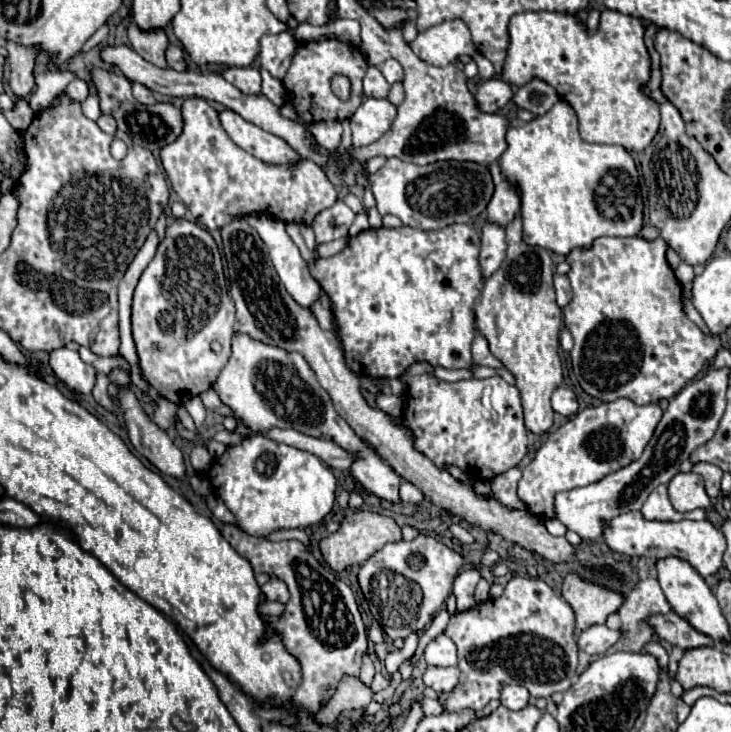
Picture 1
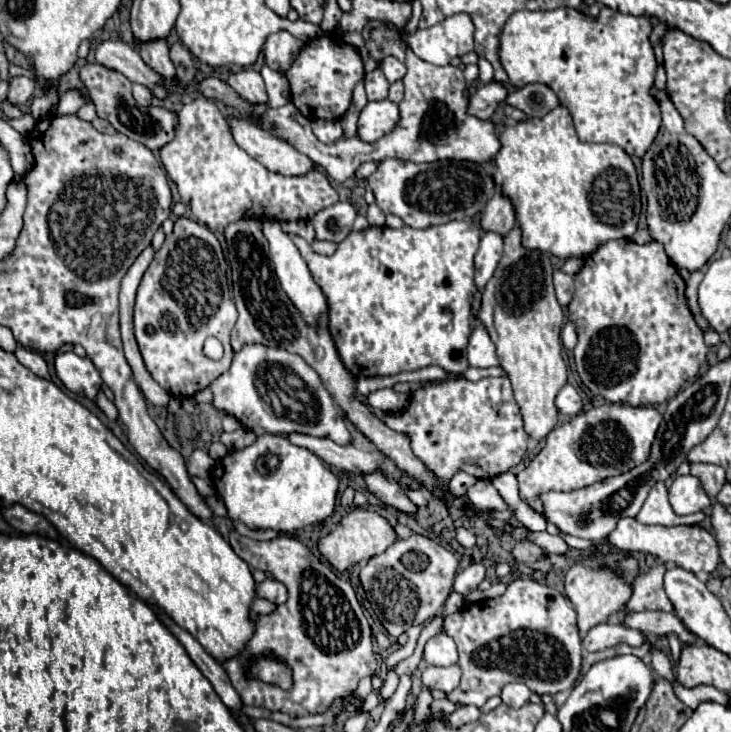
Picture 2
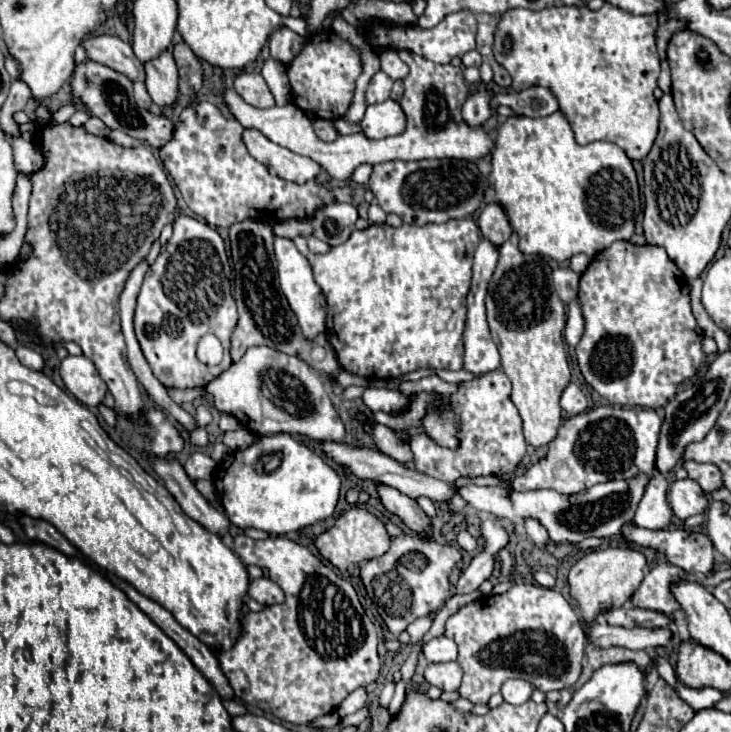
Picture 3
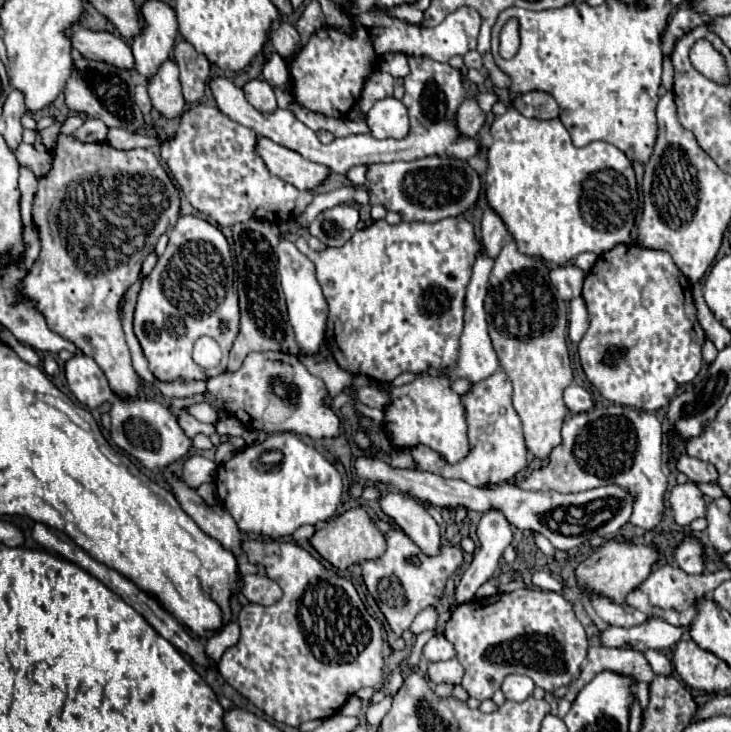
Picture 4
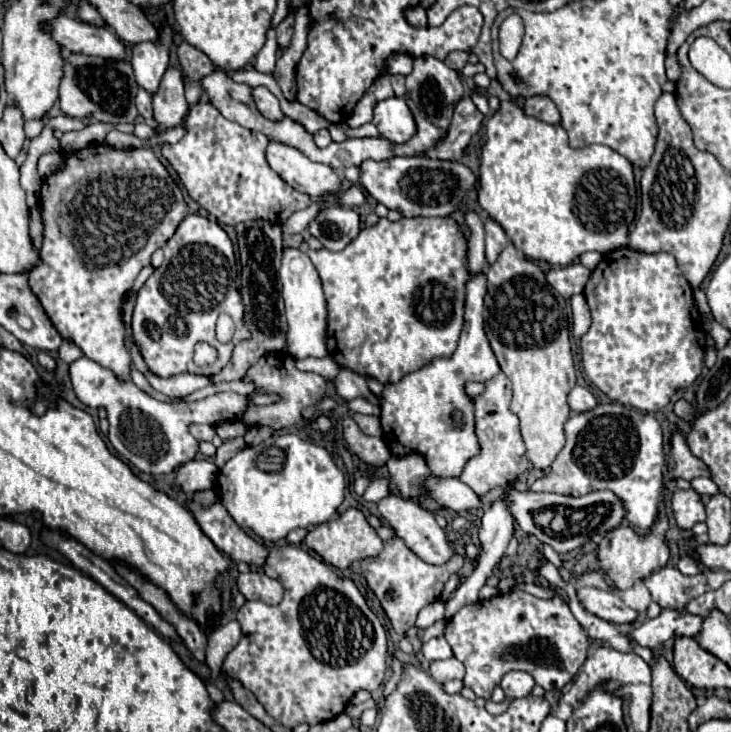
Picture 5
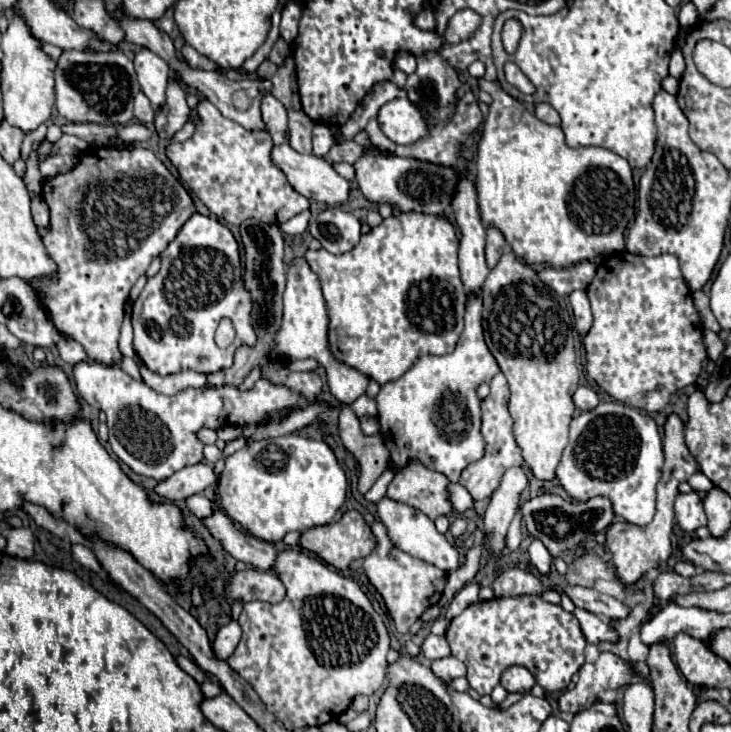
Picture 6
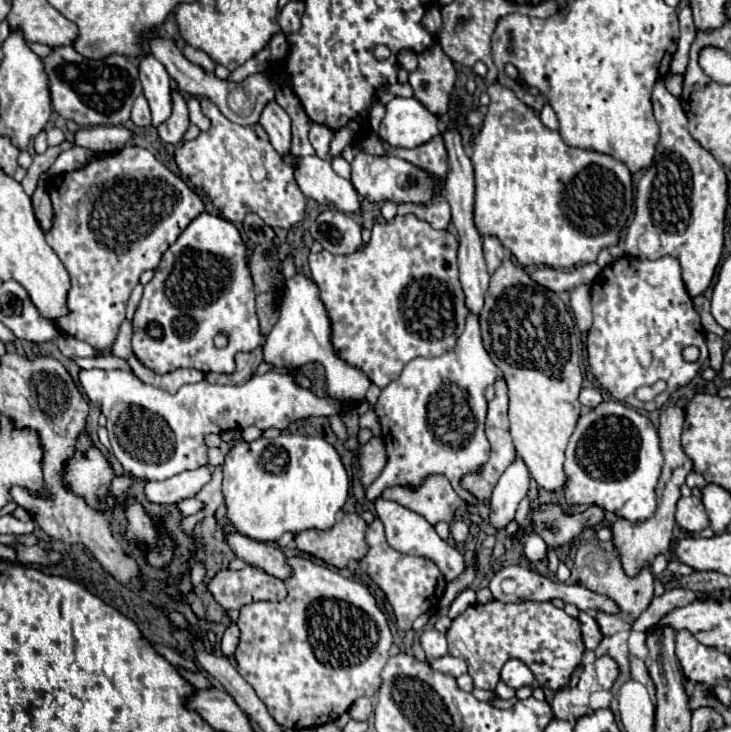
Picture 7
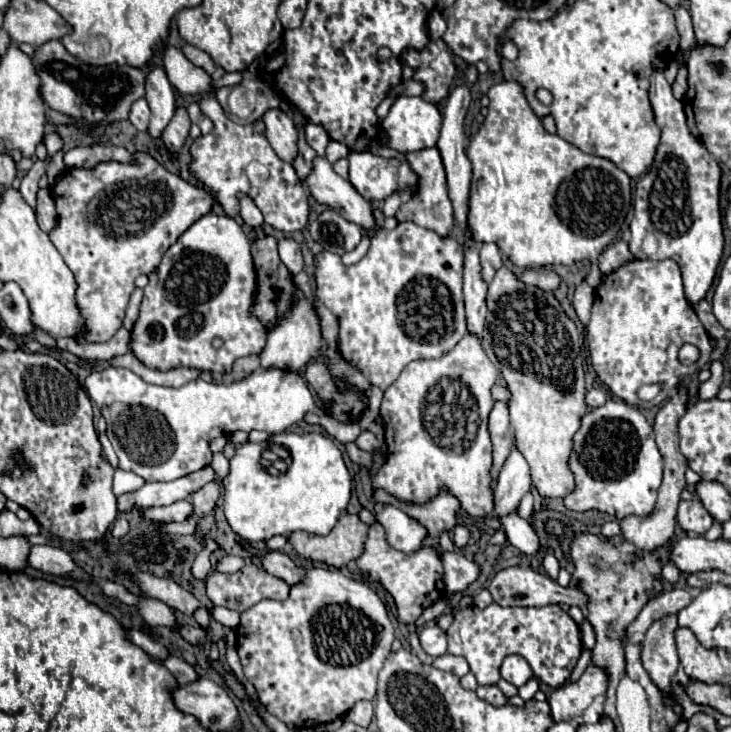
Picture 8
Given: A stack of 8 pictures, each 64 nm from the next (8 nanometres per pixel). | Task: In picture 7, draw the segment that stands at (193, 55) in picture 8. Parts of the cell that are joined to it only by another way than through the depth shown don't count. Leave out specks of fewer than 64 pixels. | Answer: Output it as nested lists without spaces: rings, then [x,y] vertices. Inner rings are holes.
[[[186,46],[186,48],[184,48],[184,56],[186,56],[192,64],[202,66],[204,70],[214,70],[214,68],[216,68],[216,64],[212,62],[212,58],[210,58],[206,52],[196,50],[196,48],[192,48],[192,46]]]

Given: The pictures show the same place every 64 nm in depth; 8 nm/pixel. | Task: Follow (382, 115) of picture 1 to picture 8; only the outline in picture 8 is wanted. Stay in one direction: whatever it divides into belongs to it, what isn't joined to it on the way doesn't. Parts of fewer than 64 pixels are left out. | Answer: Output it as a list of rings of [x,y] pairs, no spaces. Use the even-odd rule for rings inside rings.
[[[400,96],[390,106],[388,116],[380,122],[380,140],[388,148],[398,150],[398,152],[414,152],[414,150],[422,150],[422,148],[432,148],[438,142],[440,124],[442,124],[442,116],[434,104],[430,104],[422,98]]]

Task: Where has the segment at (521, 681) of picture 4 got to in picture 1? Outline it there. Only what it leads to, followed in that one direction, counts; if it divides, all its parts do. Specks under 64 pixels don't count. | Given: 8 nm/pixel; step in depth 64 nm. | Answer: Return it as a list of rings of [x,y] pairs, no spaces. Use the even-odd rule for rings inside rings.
[[[510,684],[502,690],[502,696],[500,696],[500,704],[510,708],[510,710],[522,710],[526,704],[528,704],[528,698],[530,694],[526,692],[524,686],[518,686],[518,684]]]

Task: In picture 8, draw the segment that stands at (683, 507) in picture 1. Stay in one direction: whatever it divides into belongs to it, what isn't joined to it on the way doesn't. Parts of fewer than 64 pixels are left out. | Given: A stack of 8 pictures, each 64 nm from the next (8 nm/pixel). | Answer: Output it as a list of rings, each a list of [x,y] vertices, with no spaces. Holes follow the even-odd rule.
[[[696,496],[692,500],[682,500],[680,502],[676,520],[678,520],[682,530],[696,532],[696,534],[704,534],[714,524],[712,516],[706,512],[700,498],[696,498]]]

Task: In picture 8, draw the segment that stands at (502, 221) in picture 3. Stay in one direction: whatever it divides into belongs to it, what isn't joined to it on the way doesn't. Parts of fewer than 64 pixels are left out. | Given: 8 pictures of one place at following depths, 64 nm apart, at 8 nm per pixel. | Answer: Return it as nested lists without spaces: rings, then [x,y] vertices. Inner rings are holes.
[[[482,244],[480,260],[482,260],[482,278],[486,282],[490,282],[494,278],[494,272],[504,264],[500,248],[496,244]]]

